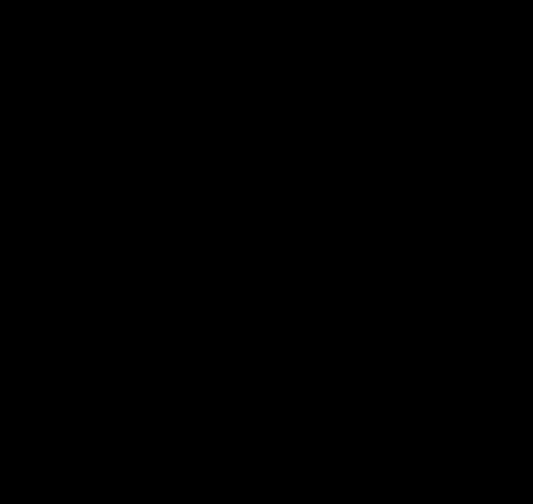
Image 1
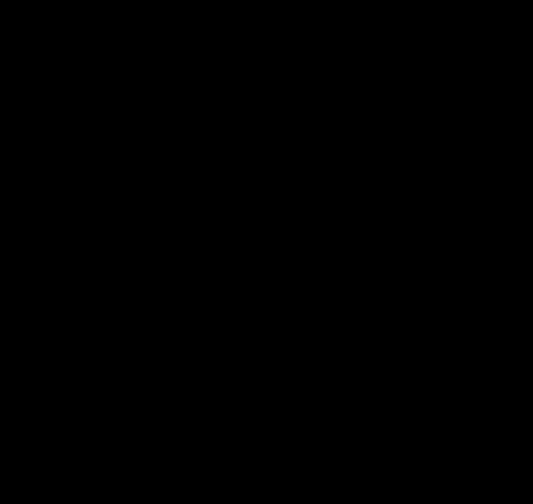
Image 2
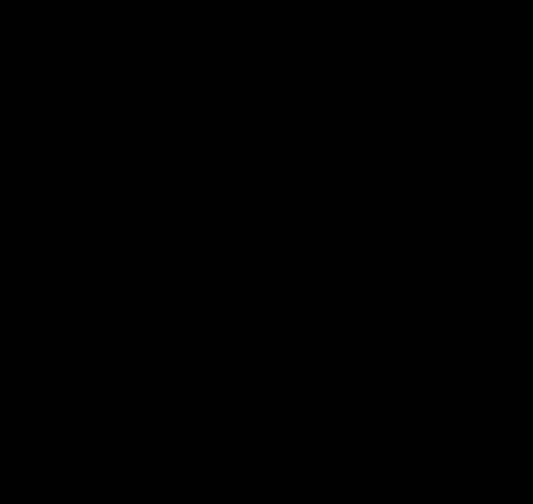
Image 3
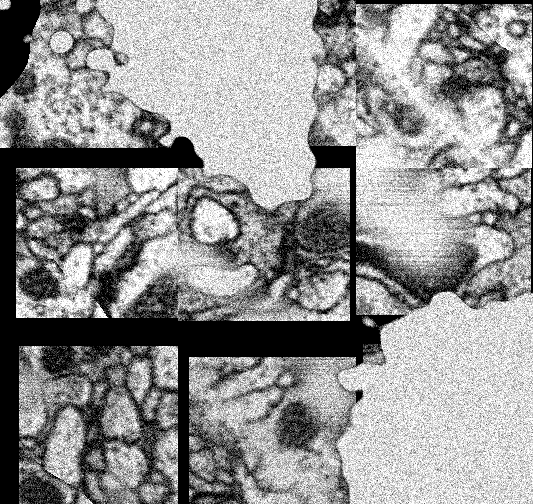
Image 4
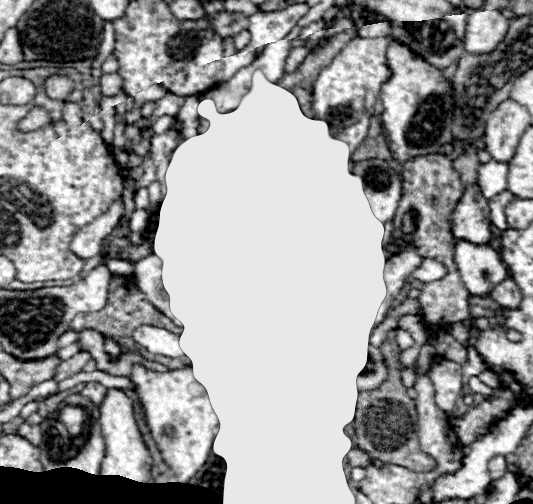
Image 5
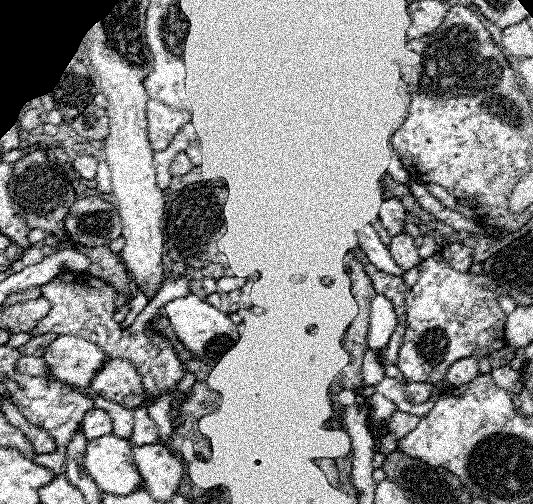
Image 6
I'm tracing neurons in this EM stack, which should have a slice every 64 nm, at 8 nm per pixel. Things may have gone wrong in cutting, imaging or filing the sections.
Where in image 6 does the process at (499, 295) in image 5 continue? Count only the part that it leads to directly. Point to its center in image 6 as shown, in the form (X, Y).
(31, 366)

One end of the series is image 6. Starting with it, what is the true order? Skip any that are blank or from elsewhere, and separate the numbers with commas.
6, 5, 4

